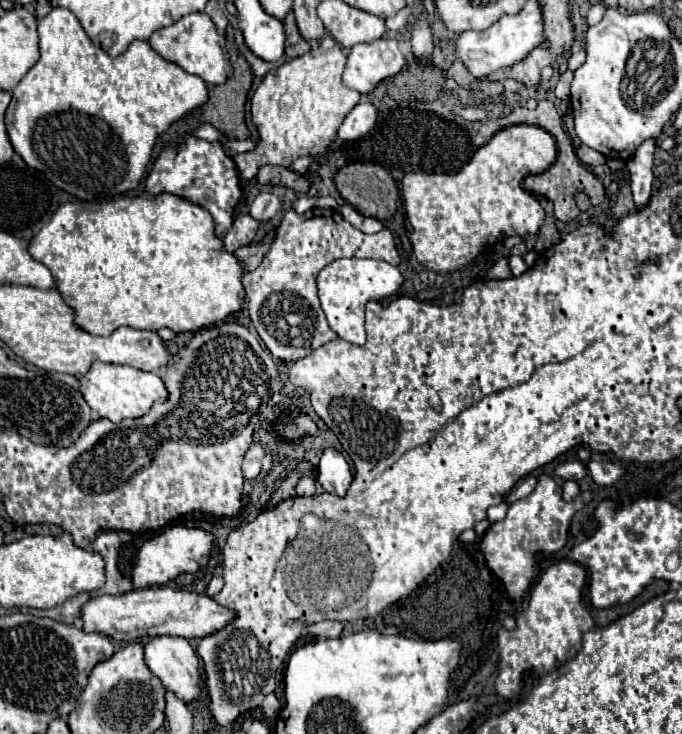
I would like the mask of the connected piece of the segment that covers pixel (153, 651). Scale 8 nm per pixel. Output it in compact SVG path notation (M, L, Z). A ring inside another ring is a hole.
M154 636L144 644L146 666L162 680L162 684L172 690L184 702L196 702L200 694L200 660L186 638L180 636Z

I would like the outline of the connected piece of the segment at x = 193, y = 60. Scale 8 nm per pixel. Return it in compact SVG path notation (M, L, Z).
M192 12L168 28L160 28L150 36L150 46L166 60L176 62L186 72L200 76L206 84L224 84L226 74L226 40L216 32L212 18L206 12Z

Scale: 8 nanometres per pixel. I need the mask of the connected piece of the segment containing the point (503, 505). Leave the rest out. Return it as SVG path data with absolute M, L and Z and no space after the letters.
M503 501L496 506L490 507L487 512L487 520L490 520L490 522L494 523L504 519L509 506L510 505L508 503Z

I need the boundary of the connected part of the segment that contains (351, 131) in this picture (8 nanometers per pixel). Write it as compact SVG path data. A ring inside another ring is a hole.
M362 100L344 118L342 126L338 128L338 138L346 140L346 142L364 138L372 130L374 122L376 122L376 108L368 100Z

